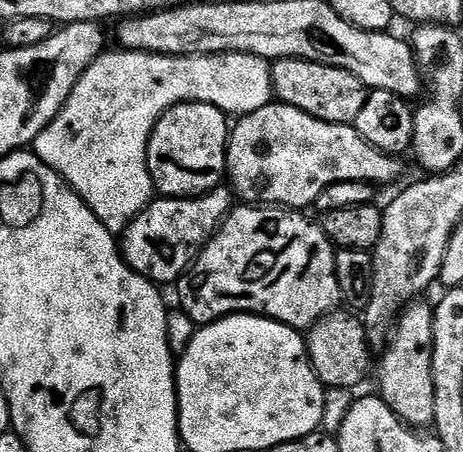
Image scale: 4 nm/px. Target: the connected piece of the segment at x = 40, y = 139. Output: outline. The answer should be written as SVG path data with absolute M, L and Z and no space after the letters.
M108 50L95 59L91 68L79 78L73 93L67 98L65 105L59 110L55 120L35 138L33 153L45 165L49 165L57 172L67 182L67 185L78 193L81 201L85 201L88 209L101 221L101 225L108 227L112 233L121 233L131 224L132 219L135 219L145 210L147 204L153 198L151 174L147 168L147 146L151 140L151 131L157 125L159 118L170 107L176 107L178 103L204 103L205 105L213 105L218 111L222 111L228 117L242 117L249 113L257 113L257 109L261 109L265 104L272 102L273 92L271 90L271 63L256 55L229 53L228 51L224 55L158 55L157 53L145 53L144 51L114 50Z

